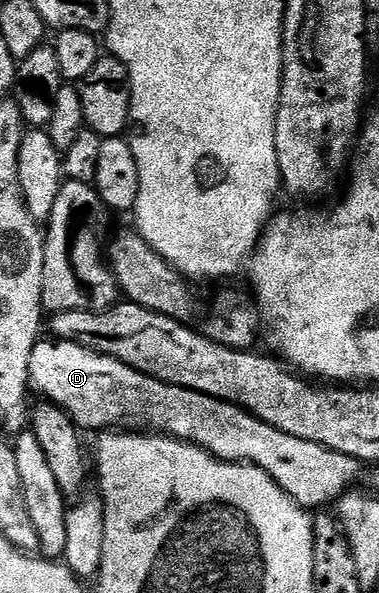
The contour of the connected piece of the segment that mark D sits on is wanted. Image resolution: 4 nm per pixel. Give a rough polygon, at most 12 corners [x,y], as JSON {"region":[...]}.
{"region":[[37,340],[28,383],[81,430],[253,464],[306,510],[362,464],[118,358]]}

